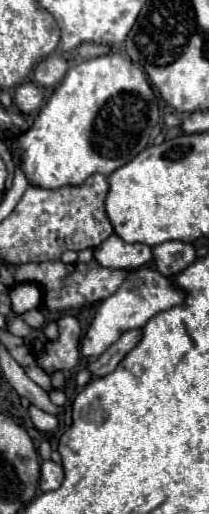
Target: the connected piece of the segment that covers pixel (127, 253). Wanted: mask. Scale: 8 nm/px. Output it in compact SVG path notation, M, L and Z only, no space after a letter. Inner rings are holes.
M116 233L94 249L94 261L108 269L138 269L152 261L152 249L142 243L126 243Z

